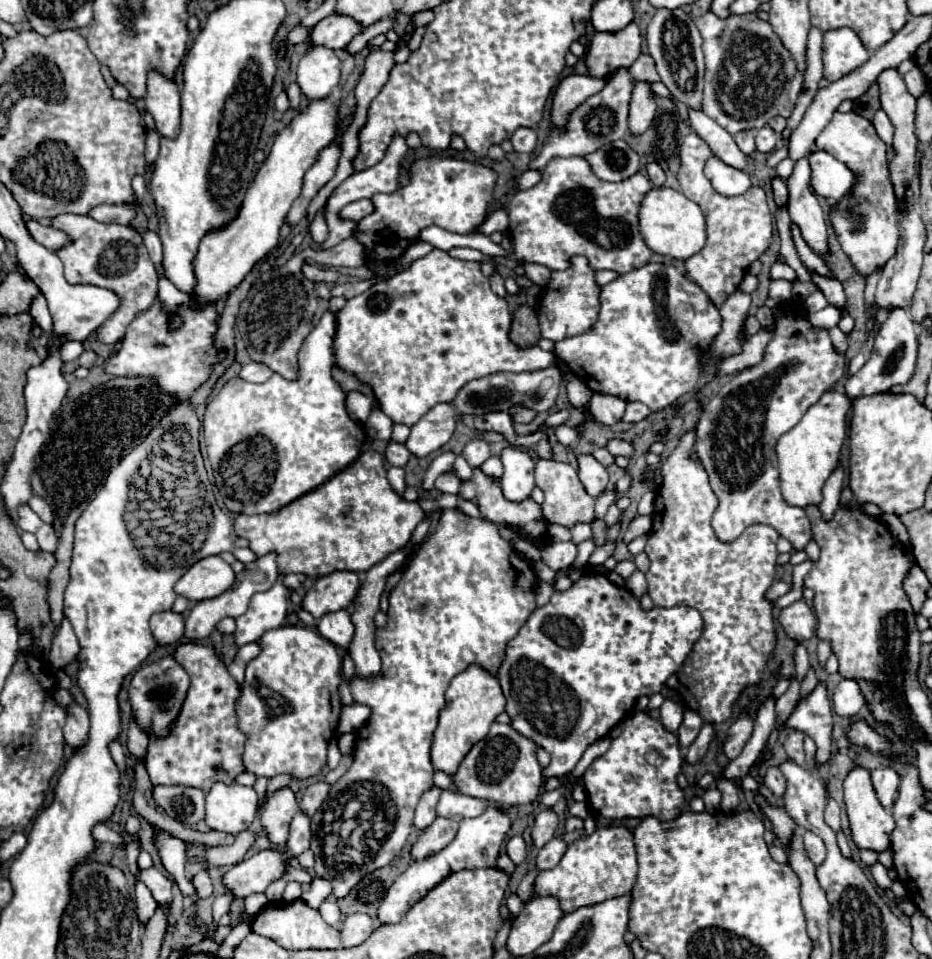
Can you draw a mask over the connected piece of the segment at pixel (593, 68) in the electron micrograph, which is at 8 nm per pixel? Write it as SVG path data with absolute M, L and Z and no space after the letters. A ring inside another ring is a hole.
M629 22L615 34L595 34L587 52L587 70L593 78L607 78L621 66L631 66L641 54L641 30Z

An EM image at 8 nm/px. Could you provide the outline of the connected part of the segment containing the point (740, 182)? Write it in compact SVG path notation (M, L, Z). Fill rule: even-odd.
M711 156L705 162L705 176L713 184L713 188L723 196L737 196L751 188L751 180L747 172L727 166L723 160L715 156Z

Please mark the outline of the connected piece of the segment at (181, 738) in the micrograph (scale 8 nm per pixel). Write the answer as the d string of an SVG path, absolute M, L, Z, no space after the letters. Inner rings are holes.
M181 642L171 654L189 674L191 686L181 706L179 718L171 724L167 736L149 732L149 748L145 756L145 768L151 782L157 784L183 784L209 790L215 782L235 784L235 778L243 774L243 746L247 736L239 730L235 718L235 702L239 700L239 688L231 678L225 662L217 656L213 646L197 642Z

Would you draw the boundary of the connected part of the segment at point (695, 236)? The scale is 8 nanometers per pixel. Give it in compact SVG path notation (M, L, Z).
M653 188L645 194L641 206L639 206L639 230L645 240L645 244L661 254L661 256L671 256L677 260L687 260L695 256L707 240L707 230L705 230L705 216L701 208L685 198L679 190L673 188Z

